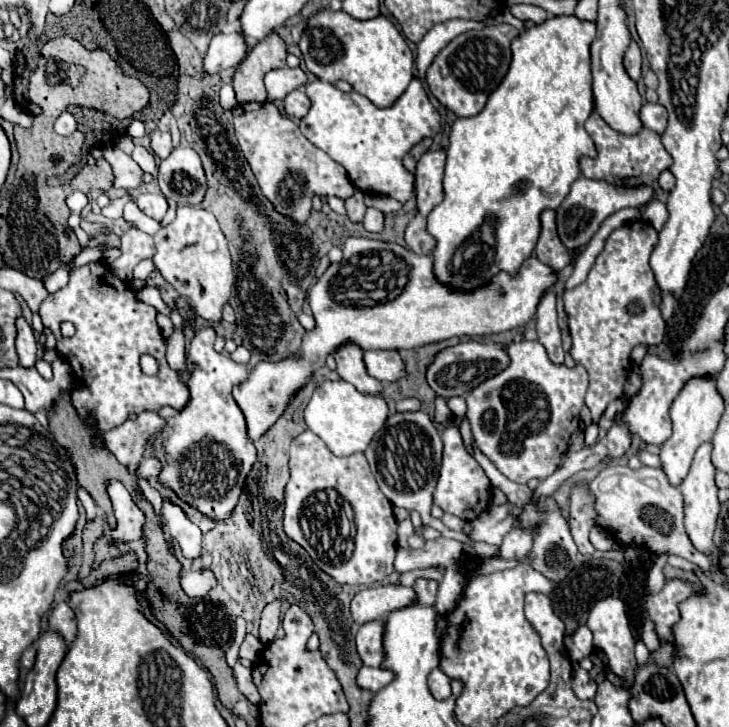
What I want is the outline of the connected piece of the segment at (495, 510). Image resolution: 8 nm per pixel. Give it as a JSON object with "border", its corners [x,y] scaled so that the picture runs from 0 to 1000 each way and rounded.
{"border":[[[674,695],[660,711],[646,719],[646,730],[641,739],[646,744],[663,744],[671,750],[687,750],[687,741],[704,728],[704,717],[709,711],[709,700],[704,695]]]}

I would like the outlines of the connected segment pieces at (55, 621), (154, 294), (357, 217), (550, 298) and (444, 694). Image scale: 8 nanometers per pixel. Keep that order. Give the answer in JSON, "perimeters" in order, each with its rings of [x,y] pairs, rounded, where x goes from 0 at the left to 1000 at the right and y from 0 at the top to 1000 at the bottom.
{"perimeters":[[[[89,827],[70,838],[67,865],[78,868],[89,879],[89,884],[97,884],[103,879],[103,871],[106,871],[103,846],[100,846],[100,838],[95,838],[95,832]]],[[[199,395],[193,403],[191,403],[193,414],[199,414],[202,420],[210,420],[218,431],[224,433],[235,433],[235,422],[221,411],[221,403],[213,398],[213,395]]],[[[487,260],[487,265],[473,274],[473,285],[476,285],[476,296],[481,304],[498,304],[498,296],[501,296],[501,265],[495,260]]],[[[750,398],[737,420],[737,458],[739,458],[739,472],[748,475],[753,494],[759,499],[772,499],[772,477],[770,477],[770,458],[764,450],[764,406],[759,398]]],[[[599,917],[588,926],[588,950],[597,961],[613,961],[619,956],[619,942],[616,931]]]]}

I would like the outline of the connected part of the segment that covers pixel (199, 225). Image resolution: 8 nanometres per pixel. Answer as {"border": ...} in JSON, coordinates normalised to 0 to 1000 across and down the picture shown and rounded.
{"border":[[[262,282],[243,285],[240,304],[213,320],[213,337],[215,348],[210,351],[210,362],[229,389],[246,400],[270,436],[284,439],[289,447],[300,444],[306,420],[317,409],[322,376],[309,323],[292,293]]]}

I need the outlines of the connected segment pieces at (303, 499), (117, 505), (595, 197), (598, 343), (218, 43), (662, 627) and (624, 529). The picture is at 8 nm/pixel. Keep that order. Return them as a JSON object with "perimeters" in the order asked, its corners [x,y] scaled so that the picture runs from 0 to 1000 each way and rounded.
{"perimeters":[[[[427,593],[407,598],[399,607],[399,659],[391,673],[391,711],[388,728],[407,744],[429,772],[451,788],[462,802],[479,805],[512,805],[525,799],[539,788],[539,772],[545,758],[545,717],[536,706],[534,686],[523,678],[512,651],[506,648],[506,637],[498,623],[487,623],[479,629],[457,626],[449,612]]],[[[158,659],[147,662],[147,681],[155,692],[155,706],[160,714],[158,728],[144,722],[155,741],[155,750],[193,741],[196,725],[199,725],[199,706],[185,695],[185,689],[180,686],[180,681],[169,670],[169,664],[163,664]]],[[[794,243],[786,254],[781,268],[764,285],[764,318],[778,343],[794,343],[811,331],[819,320],[827,301],[855,285],[882,285],[896,274],[896,260],[890,254],[877,257],[844,257],[833,249],[813,249],[805,243]]],[[[885,304],[855,309],[830,331],[805,387],[772,400],[772,417],[786,466],[783,491],[808,513],[808,563],[822,582],[822,571],[841,549],[855,546],[855,530],[866,510],[866,483],[874,475],[901,475],[912,461],[907,433],[907,398],[890,365],[890,354],[904,331],[901,318]]],[[[322,43],[322,45],[300,45],[289,54],[289,62],[281,73],[281,84],[278,84],[278,92],[284,100],[298,100],[303,95],[311,95],[311,92],[325,92],[339,76],[339,56],[336,56],[336,48],[331,43]]],[[[923,796],[915,799],[912,807],[901,818],[890,818],[885,827],[888,846],[898,854],[901,860],[901,873],[904,882],[920,884],[920,860],[931,854],[931,838],[929,832],[951,816],[951,807],[942,805],[940,799]]],[[[855,640],[830,642],[811,664],[819,684],[819,719],[830,728],[838,728],[844,739],[857,750],[885,750],[898,763],[915,761],[937,766],[953,774],[962,785],[975,783],[975,772],[967,761],[956,758],[937,725],[937,684],[929,670],[923,670],[909,651],[909,645],[879,642],[868,648]]]]}

